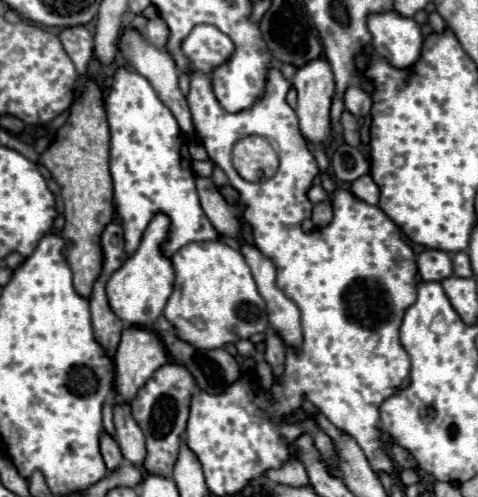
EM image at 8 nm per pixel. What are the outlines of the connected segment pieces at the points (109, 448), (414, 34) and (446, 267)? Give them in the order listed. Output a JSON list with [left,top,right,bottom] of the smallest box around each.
[[100,432,124,472],[368,12,422,68],[418,250,452,282]]

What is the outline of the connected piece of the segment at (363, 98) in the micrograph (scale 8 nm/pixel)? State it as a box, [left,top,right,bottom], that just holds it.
[344,86,372,116]

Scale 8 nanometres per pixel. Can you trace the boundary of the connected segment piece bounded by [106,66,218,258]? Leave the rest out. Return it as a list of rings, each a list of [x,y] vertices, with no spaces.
[[[120,66],[114,72],[114,82],[112,82],[112,88],[108,90],[108,96],[106,96],[106,112],[108,112],[110,134],[112,134],[112,140],[110,140],[110,174],[112,174],[112,184],[114,184],[114,202],[116,202],[118,220],[120,220],[120,226],[124,230],[124,252],[126,252],[126,256],[132,256],[136,252],[136,248],[142,242],[144,230],[148,228],[150,220],[158,212],[164,212],[166,216],[172,218],[170,228],[168,228],[168,238],[160,246],[162,254],[168,256],[168,258],[176,250],[180,250],[182,246],[186,246],[190,242],[216,240],[218,232],[214,230],[214,226],[206,218],[206,214],[200,206],[200,200],[198,200],[196,174],[192,172],[192,158],[188,154],[186,140],[180,132],[180,126],[178,126],[174,114],[162,104],[156,90],[152,88],[152,84],[142,74],[130,70],[128,66]]]

